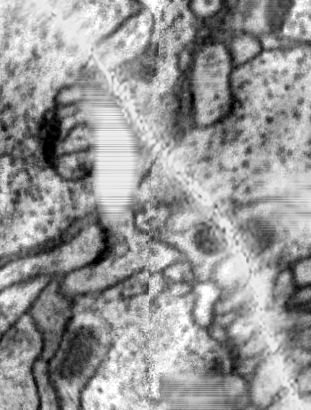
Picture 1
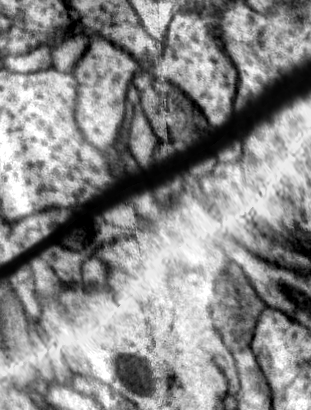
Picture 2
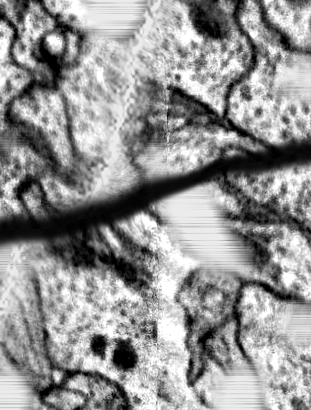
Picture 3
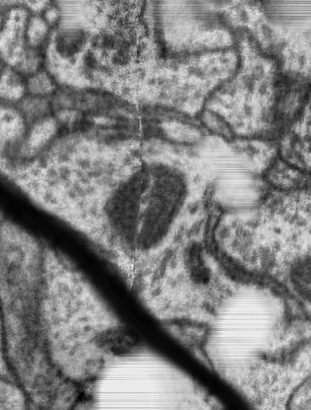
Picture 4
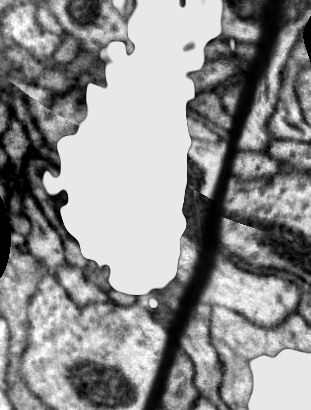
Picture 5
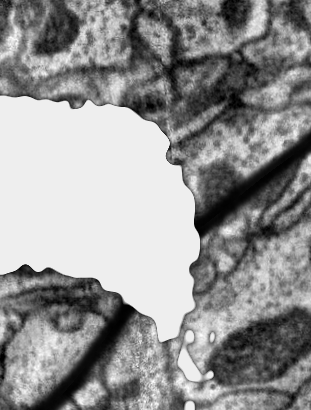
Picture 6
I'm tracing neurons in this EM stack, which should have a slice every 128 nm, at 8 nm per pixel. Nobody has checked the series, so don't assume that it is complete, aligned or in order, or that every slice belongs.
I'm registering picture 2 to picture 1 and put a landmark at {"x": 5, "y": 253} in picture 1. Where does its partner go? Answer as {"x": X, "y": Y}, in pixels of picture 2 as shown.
{"x": 303, "y": 247}

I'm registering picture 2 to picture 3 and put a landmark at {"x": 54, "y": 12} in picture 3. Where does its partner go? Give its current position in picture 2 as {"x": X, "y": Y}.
{"x": 56, "y": 6}

